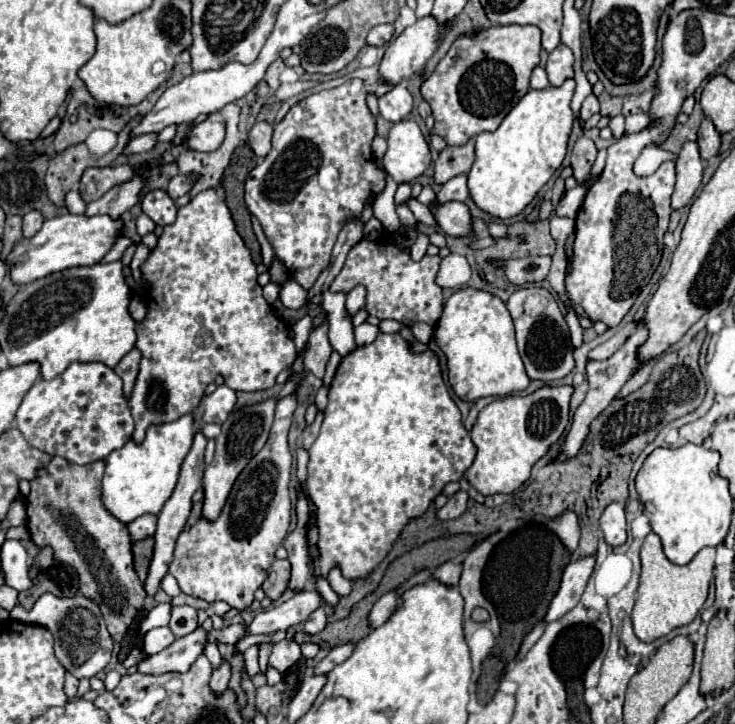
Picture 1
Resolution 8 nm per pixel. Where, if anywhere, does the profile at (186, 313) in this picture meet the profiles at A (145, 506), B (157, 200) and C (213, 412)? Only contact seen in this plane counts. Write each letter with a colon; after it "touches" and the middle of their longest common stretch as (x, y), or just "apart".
A: touches (159, 424)
B: touches (174, 221)
C: touches (230, 387)

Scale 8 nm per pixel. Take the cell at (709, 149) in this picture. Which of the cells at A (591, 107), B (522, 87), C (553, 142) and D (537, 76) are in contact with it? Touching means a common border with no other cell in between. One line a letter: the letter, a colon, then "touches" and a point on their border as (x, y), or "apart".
A: apart
B: apart
C: apart
D: apart

